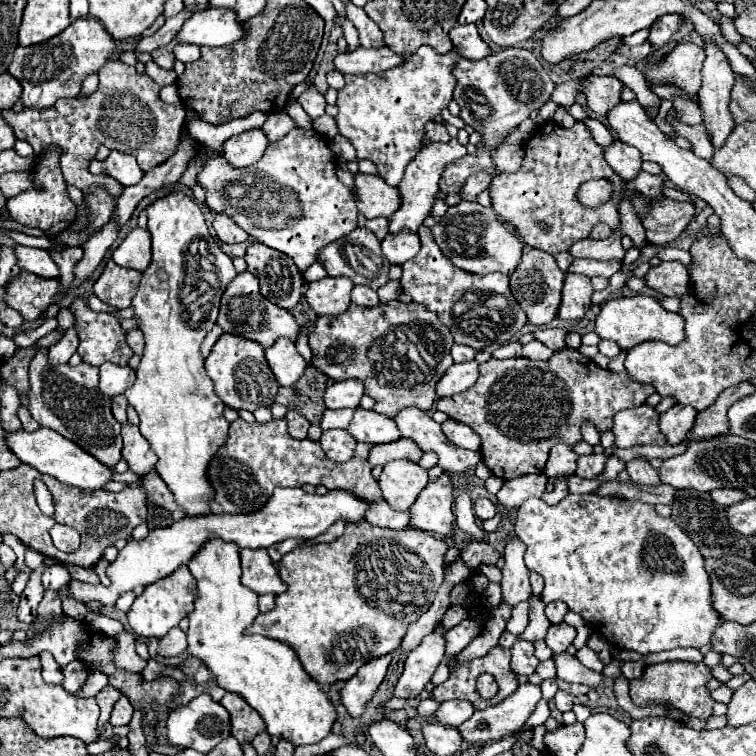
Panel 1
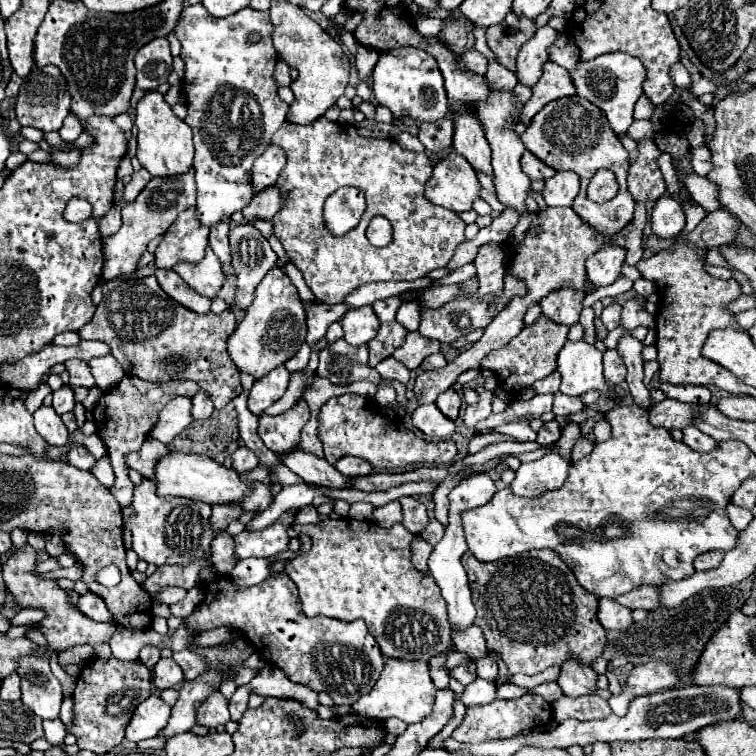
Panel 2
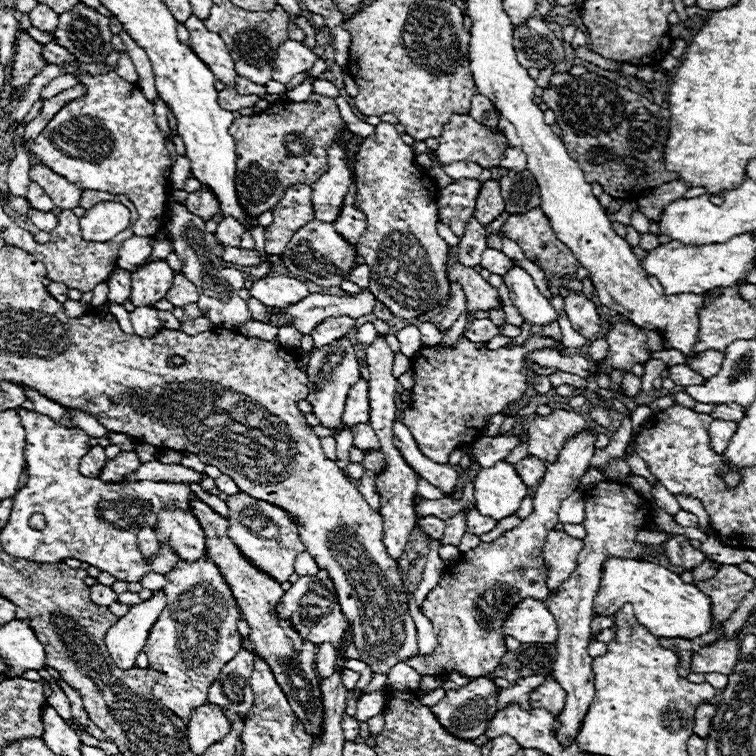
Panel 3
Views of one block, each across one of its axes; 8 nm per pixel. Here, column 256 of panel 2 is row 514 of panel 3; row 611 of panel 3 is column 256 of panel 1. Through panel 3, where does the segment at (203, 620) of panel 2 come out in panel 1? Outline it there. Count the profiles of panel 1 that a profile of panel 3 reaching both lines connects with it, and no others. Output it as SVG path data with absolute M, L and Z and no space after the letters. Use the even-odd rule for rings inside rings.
M240 550L242 578L240 582L256 594L282 594L286 584L280 580L266 550Z

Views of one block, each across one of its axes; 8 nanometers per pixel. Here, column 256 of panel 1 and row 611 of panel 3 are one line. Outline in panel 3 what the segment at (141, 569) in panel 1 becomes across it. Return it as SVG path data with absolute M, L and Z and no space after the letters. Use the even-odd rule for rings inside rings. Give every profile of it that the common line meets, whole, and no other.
M534 598L518 602L504 620L502 630L506 636L512 636L522 644L554 644L558 638L554 616Z

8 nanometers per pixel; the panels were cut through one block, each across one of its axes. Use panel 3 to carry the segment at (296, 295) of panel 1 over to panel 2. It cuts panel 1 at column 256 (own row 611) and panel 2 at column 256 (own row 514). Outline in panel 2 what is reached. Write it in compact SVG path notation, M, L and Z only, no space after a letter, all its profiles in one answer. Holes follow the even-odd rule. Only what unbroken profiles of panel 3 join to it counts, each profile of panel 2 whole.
M272 186L268 190L262 190L260 194L254 194L252 202L242 210L242 214L248 222L270 220L278 208L280 208L280 192Z

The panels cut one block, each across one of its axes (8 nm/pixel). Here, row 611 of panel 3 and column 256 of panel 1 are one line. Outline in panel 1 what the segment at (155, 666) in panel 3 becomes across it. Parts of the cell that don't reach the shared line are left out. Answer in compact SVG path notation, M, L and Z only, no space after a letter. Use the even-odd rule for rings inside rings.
M294 128L248 168L236 170L222 156L212 158L198 174L198 184L206 190L208 208L226 212L252 238L288 254L298 270L306 272L316 262L316 250L358 226L354 194L338 180L336 164L338 158L324 136Z

